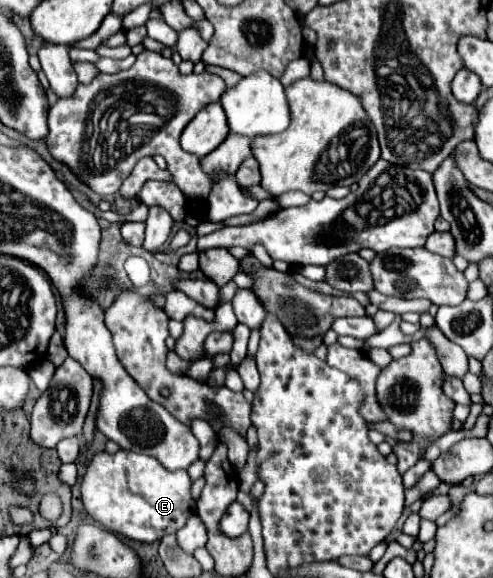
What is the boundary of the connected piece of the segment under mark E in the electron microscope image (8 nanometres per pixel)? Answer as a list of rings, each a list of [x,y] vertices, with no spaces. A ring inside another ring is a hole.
[[[133,451],[93,455],[81,481],[81,503],[85,513],[107,531],[141,543],[153,543],[167,533],[179,531],[189,515],[197,511],[187,471],[165,471],[153,457]]]

